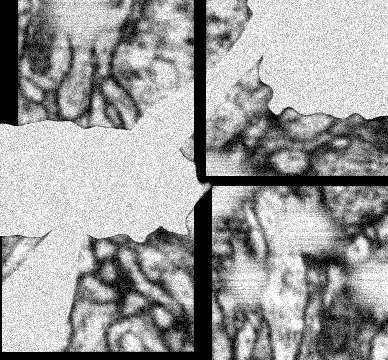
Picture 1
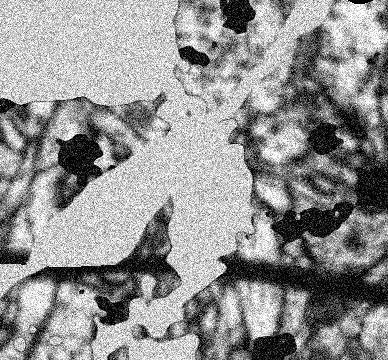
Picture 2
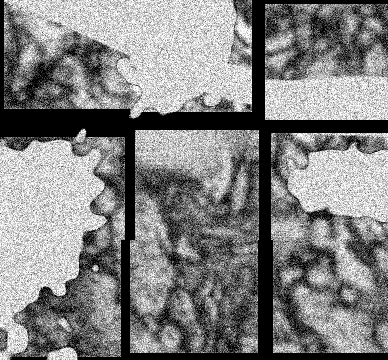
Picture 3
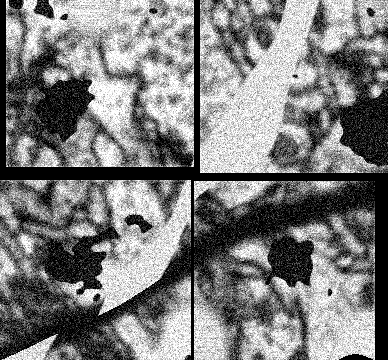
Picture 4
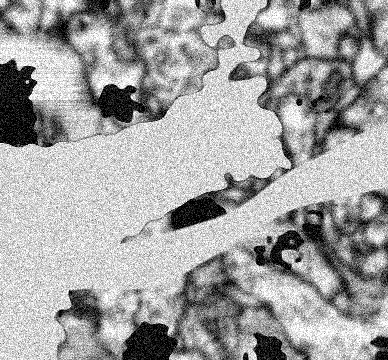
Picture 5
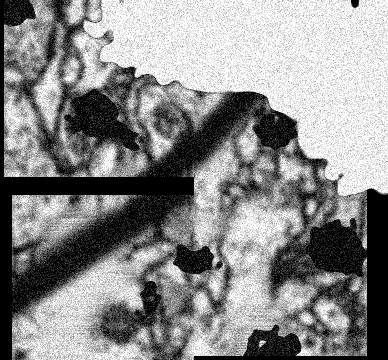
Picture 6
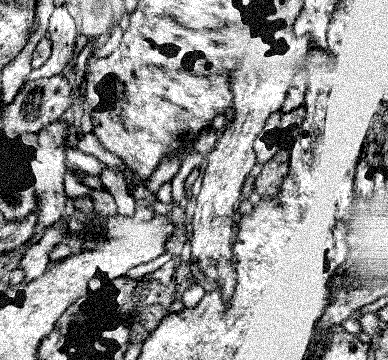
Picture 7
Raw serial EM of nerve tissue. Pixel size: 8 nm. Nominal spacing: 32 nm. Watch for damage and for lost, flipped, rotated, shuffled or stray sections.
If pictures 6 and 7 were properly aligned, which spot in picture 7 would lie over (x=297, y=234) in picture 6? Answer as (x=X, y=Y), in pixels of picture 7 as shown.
(x=339, y=260)

